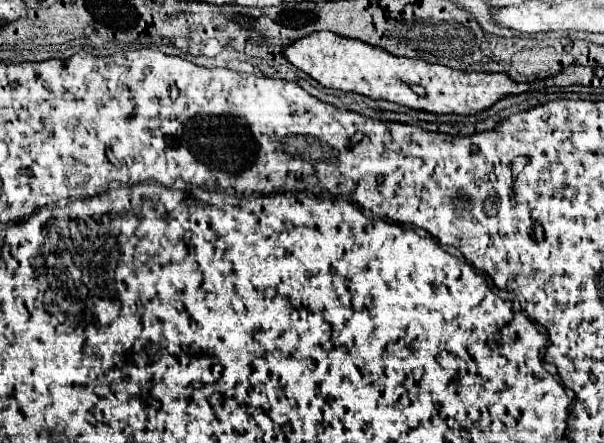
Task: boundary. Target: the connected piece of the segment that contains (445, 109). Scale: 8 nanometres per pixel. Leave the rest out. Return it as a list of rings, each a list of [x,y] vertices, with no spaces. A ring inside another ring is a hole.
[[[317,31],[317,33],[303,37],[303,39],[297,39],[295,43],[289,43],[287,47],[283,47],[281,53],[291,65],[295,65],[297,69],[311,75],[323,87],[353,91],[353,93],[367,95],[371,99],[387,99],[387,101],[393,101],[393,103],[399,103],[399,105],[411,107],[411,109],[425,109],[425,111],[433,111],[433,113],[459,113],[459,115],[469,113],[471,115],[471,113],[491,107],[495,101],[499,101],[505,95],[517,95],[517,83],[505,73],[465,73],[465,71],[449,69],[445,65],[431,65],[423,59],[397,57],[397,55],[391,55],[389,51],[379,49],[379,47],[371,47],[369,43],[359,43],[359,39],[347,39],[341,35],[329,33],[329,31]],[[415,85],[425,87],[427,95],[425,97],[417,95],[413,91]]]

